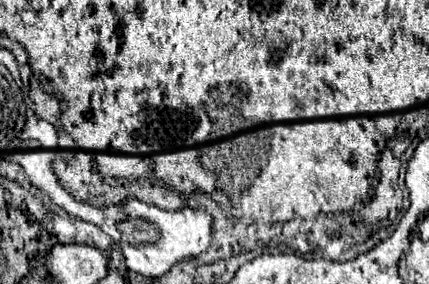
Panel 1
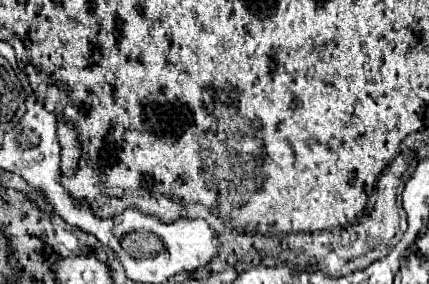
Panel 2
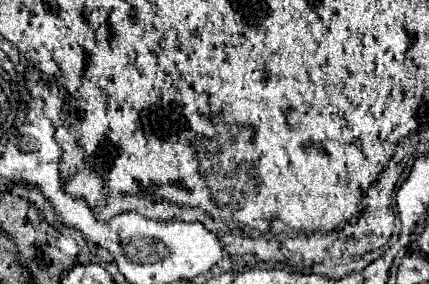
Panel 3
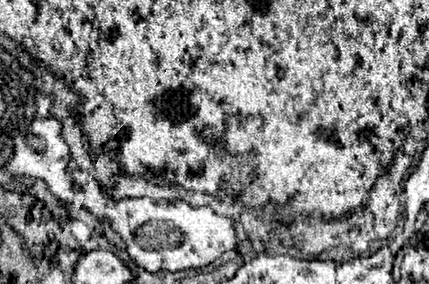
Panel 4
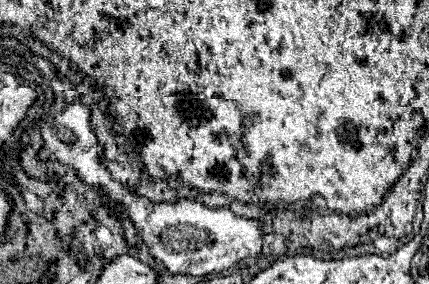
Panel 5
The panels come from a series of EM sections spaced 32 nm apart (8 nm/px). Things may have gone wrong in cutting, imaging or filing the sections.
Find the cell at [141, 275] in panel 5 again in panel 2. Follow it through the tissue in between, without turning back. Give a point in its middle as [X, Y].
[83, 280]

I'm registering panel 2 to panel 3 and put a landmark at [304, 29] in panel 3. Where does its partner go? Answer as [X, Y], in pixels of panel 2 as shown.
[311, 25]

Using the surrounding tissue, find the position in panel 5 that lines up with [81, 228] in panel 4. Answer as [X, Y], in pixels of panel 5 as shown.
[101, 233]

